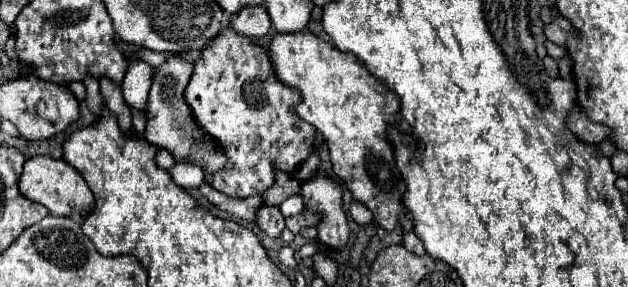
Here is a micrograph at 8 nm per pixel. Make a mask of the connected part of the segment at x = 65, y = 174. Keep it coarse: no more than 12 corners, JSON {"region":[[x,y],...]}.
{"region":[[25,160],[19,190],[55,216],[83,216],[93,194],[65,160]]}

